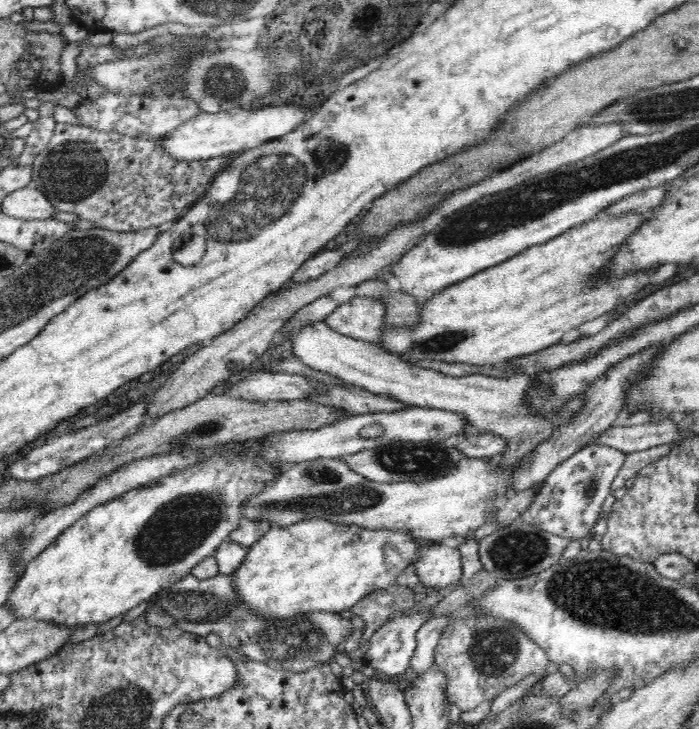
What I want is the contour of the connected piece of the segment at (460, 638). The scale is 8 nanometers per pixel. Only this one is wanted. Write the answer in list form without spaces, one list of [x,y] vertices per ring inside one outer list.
[[[490,616],[454,617],[440,636],[433,659],[433,668],[447,676],[447,702],[456,704],[461,712],[494,700],[506,688],[516,686],[530,674],[541,678],[551,662],[544,650],[528,639],[519,626]]]

